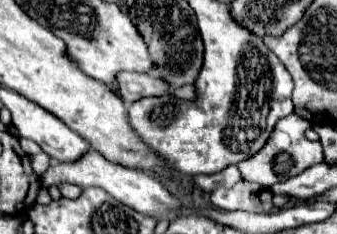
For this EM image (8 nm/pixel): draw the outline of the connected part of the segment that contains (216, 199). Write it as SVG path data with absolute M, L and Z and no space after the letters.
M239 181L231 189L219 187L211 193L211 203L215 209L223 211L249 211L249 213L269 213L273 209L267 189L257 187L257 183Z

